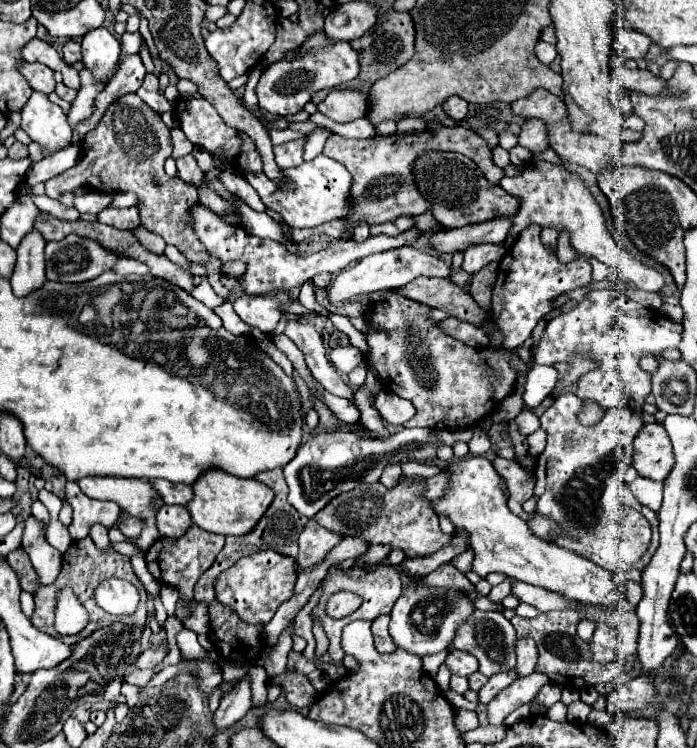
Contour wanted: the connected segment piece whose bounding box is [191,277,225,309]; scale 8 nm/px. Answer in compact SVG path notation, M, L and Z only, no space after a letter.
M203 277L203 281L197 285L197 289L193 289L191 295L197 297L197 299L201 299L201 303L205 303L209 309L217 309L217 307L221 307L221 305L225 303L225 299L221 299L221 297L209 287L209 279L207 279L207 277Z

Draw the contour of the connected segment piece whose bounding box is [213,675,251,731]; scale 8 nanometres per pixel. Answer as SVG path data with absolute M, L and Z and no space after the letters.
M245 675L233 685L233 689L227 695L223 695L213 717L217 731L237 723L249 709L251 709L251 677Z

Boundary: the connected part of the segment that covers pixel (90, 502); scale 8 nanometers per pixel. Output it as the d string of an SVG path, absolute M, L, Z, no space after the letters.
M67 481L67 501L73 507L73 523L67 527L73 541L83 539L93 523L111 527L119 515L119 505L113 501L97 501L81 493L79 481Z

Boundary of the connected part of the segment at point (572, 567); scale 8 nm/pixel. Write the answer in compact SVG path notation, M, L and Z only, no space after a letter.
M467 457L443 465L443 471L451 473L453 487L441 499L433 503L437 513L445 513L455 527L463 527L471 533L473 541L473 571L485 577L491 571L505 573L519 581L545 587L549 591L561 593L569 599L587 601L593 605L613 605L619 609L633 611L635 607L623 597L623 583L617 573L605 571L587 557L575 555L571 549L561 549L555 543L545 543L535 537L523 519L513 515L507 507L507 497L503 493L503 479L485 457Z

